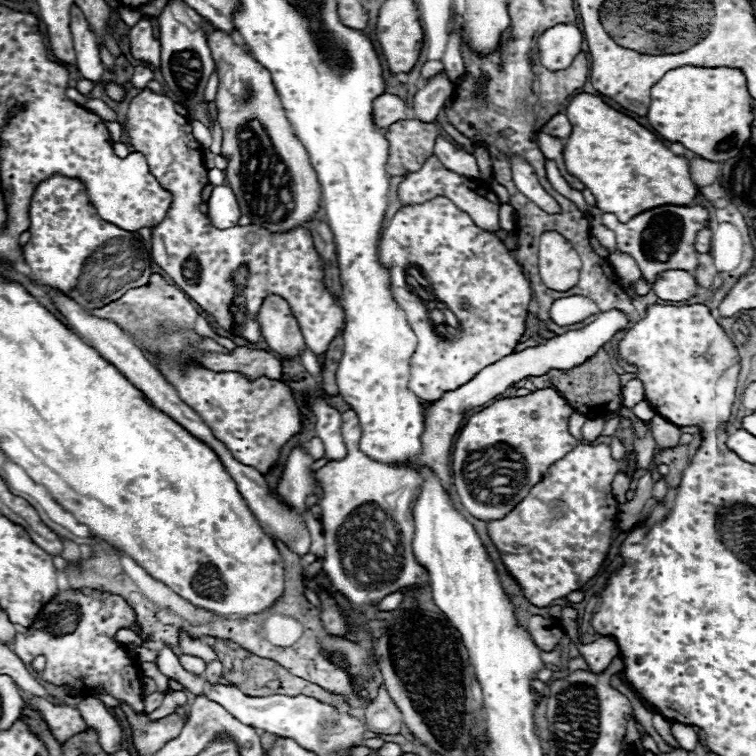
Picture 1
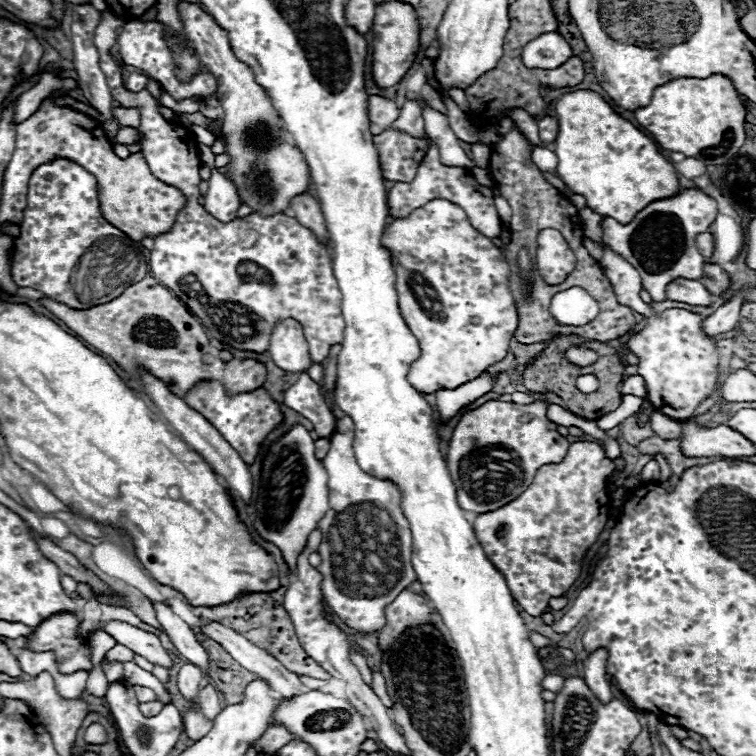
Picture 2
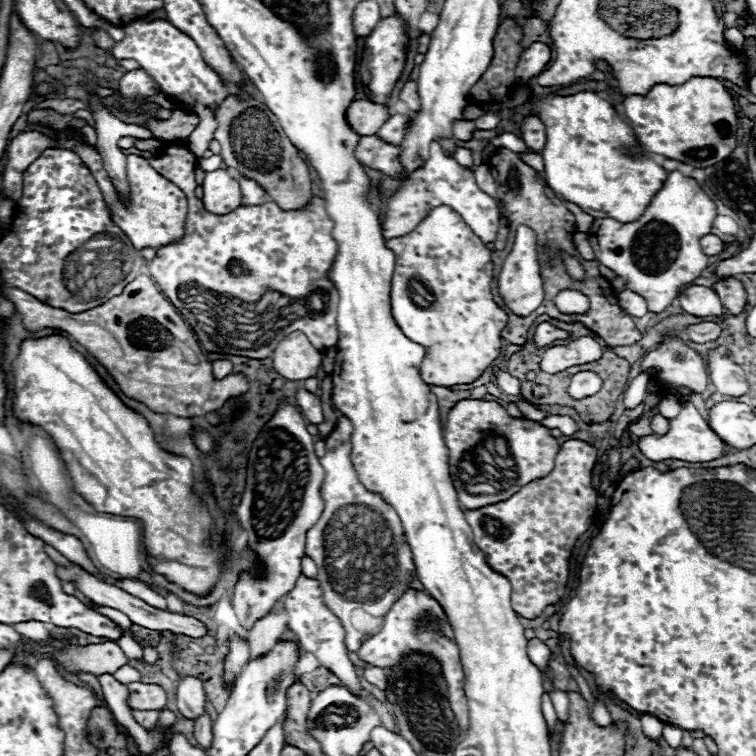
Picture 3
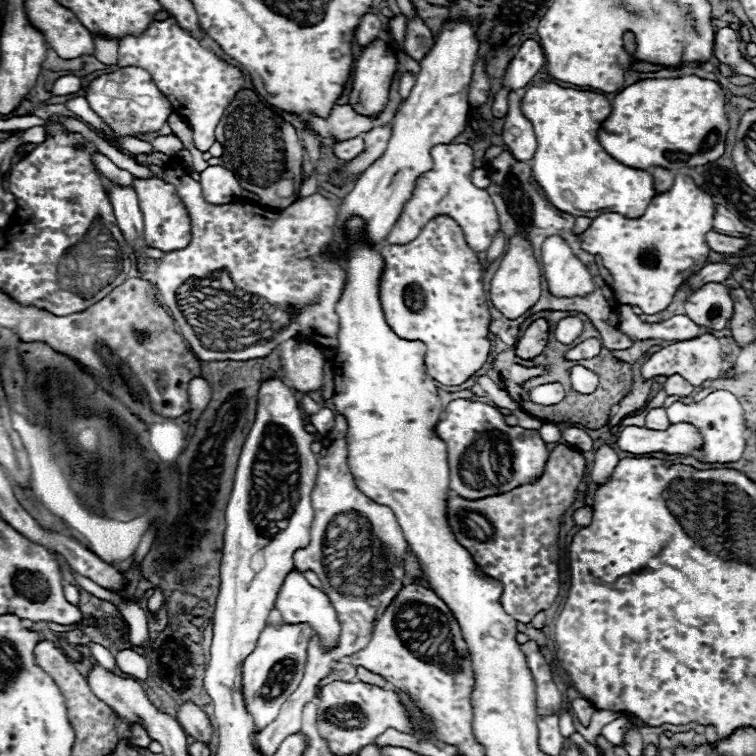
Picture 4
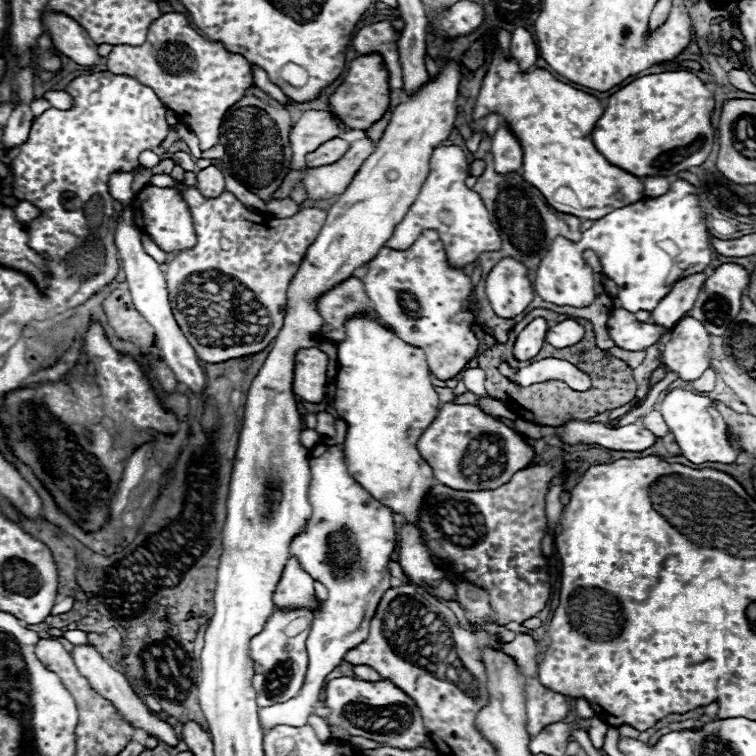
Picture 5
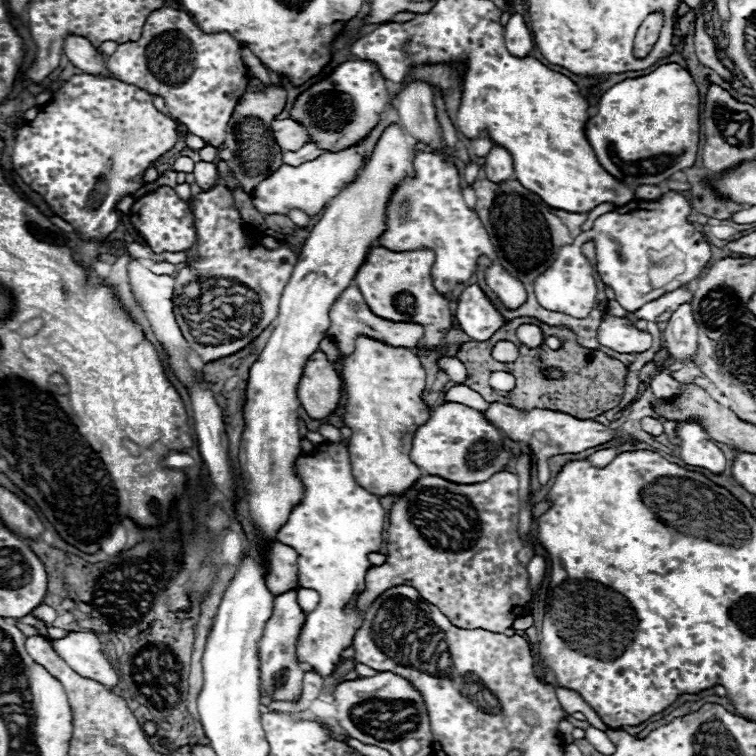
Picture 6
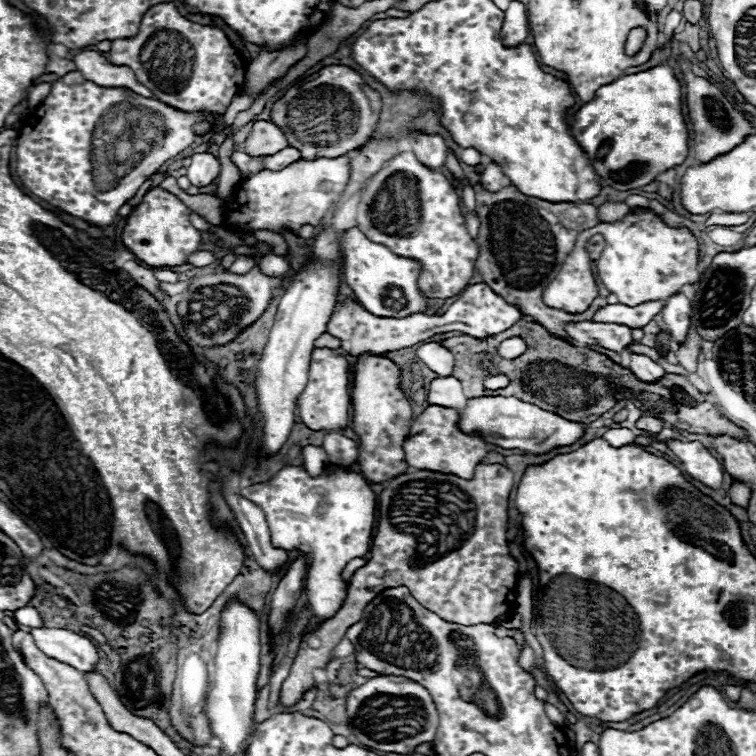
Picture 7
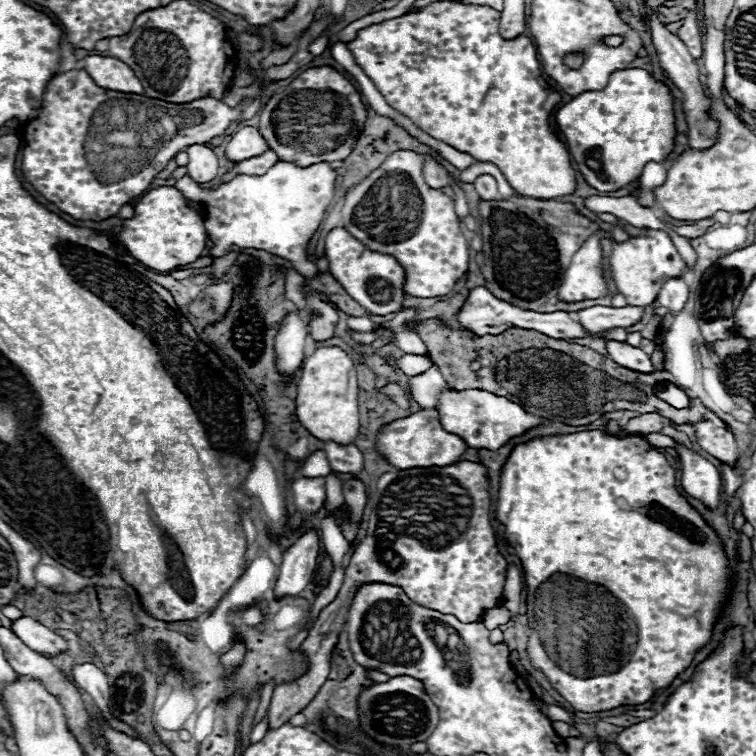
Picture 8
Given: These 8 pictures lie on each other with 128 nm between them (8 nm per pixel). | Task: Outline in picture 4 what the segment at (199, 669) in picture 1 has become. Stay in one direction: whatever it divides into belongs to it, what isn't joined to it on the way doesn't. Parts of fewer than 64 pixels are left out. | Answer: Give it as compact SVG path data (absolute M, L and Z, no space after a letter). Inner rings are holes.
M184 702L180 708L178 708L178 722L180 726L184 728L184 732L194 738L194 740L200 740L200 742L210 742L212 738L212 724L206 716L206 712L196 706L194 702Z

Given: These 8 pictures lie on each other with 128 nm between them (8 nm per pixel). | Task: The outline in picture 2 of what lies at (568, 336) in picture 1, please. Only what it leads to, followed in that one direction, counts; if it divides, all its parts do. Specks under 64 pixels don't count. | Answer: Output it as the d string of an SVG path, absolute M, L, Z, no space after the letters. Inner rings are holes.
M484 372L478 378L454 388L454 390L440 390L436 392L436 412L438 412L438 420L440 422L448 422L450 418L454 418L464 406L472 404L476 398L484 396L486 392L494 390L498 376Z

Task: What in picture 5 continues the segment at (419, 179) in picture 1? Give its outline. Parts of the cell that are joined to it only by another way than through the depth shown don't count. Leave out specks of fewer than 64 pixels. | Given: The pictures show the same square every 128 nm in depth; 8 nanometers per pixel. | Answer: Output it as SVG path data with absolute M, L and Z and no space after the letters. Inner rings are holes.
M436 146L430 158L428 178L424 180L419 195L410 207L410 212L394 228L392 238L384 246L404 250L418 240L418 234L422 234L428 228L434 228L440 232L440 238L446 246L448 262L452 266L464 268L468 264L474 264L480 254L500 250L502 240L498 230L492 226L484 200L472 188L466 186L468 174L470 162L460 146Z

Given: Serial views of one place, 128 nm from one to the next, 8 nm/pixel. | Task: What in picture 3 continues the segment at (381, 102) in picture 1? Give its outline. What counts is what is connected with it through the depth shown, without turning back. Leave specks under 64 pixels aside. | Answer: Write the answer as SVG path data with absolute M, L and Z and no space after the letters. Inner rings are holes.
M356 100L350 104L346 116L348 116L350 126L360 136L372 136L390 118L390 112L386 104L376 104L370 100Z

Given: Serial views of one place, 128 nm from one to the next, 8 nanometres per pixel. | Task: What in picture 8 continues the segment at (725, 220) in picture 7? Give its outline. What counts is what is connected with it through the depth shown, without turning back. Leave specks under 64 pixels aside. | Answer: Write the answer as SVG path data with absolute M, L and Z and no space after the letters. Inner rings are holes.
M664 218L662 222L664 222L664 226L668 226L670 230L674 230L676 234L680 234L680 236L684 236L684 238L698 238L698 236L702 236L712 224L716 224L716 220L712 220L712 218L698 220L698 222L690 224L690 226L674 226L674 224L670 224L668 218Z

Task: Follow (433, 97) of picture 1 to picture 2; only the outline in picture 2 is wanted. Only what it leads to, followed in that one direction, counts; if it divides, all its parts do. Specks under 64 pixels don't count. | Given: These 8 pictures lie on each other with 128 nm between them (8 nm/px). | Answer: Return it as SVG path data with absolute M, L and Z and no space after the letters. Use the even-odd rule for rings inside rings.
M406 100L398 120L390 128L398 128L402 132L408 132L410 136L424 136L424 118L422 118L420 102Z

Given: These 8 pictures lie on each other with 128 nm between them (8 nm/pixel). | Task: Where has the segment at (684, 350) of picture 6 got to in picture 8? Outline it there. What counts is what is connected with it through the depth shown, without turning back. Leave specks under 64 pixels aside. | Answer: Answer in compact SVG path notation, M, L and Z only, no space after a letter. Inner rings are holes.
M680 278L668 280L658 294L658 302L664 308L668 308L668 312L678 314L684 308L684 304L688 302L688 284Z

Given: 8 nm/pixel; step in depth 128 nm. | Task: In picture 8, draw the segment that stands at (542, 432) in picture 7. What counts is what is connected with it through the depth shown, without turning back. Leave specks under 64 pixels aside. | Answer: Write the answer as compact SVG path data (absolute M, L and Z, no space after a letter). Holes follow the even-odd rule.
M486 390L444 392L440 398L440 406L436 410L440 412L440 422L444 424L444 428L448 428L448 432L460 436L470 448L488 448L488 450L498 450L514 436L522 436L524 432L546 422L546 418L526 412L520 404L514 404L508 398L496 396Z

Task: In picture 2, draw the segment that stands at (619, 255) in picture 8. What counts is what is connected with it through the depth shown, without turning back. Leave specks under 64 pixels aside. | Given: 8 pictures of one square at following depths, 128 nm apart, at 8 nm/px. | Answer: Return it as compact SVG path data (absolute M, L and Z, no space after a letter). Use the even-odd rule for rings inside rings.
M682 188L680 194L672 198L664 198L648 204L642 212L636 214L636 218L630 224L622 226L614 218L604 218L602 220L604 242L614 252L622 254L640 272L642 288L650 292L652 300L662 302L666 284L670 284L674 278L698 280L702 276L704 258L696 248L696 236L710 228L716 214L718 214L716 202L710 196L706 196L700 190ZM658 258L668 258L668 260L658 260Z

